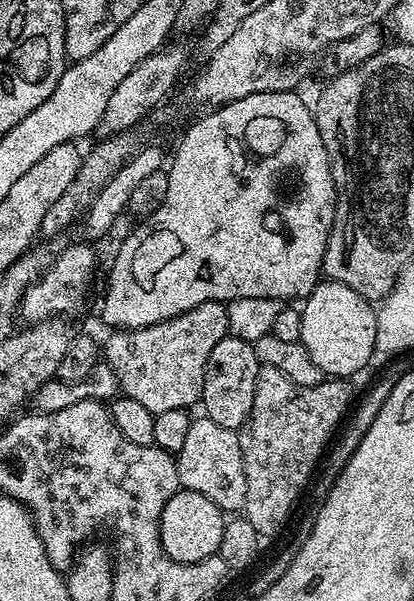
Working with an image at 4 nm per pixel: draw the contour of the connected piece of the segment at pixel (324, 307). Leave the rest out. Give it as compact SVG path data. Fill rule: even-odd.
M319 281L313 292L301 303L300 309L302 312L301 342L304 348L308 348L308 356L312 356L316 368L320 368L323 375L333 376L338 380L349 379L354 376L350 374L360 373L369 364L370 357L375 357L374 345L376 344L378 316L375 307L367 302L364 296L352 292L352 288L339 282Z

